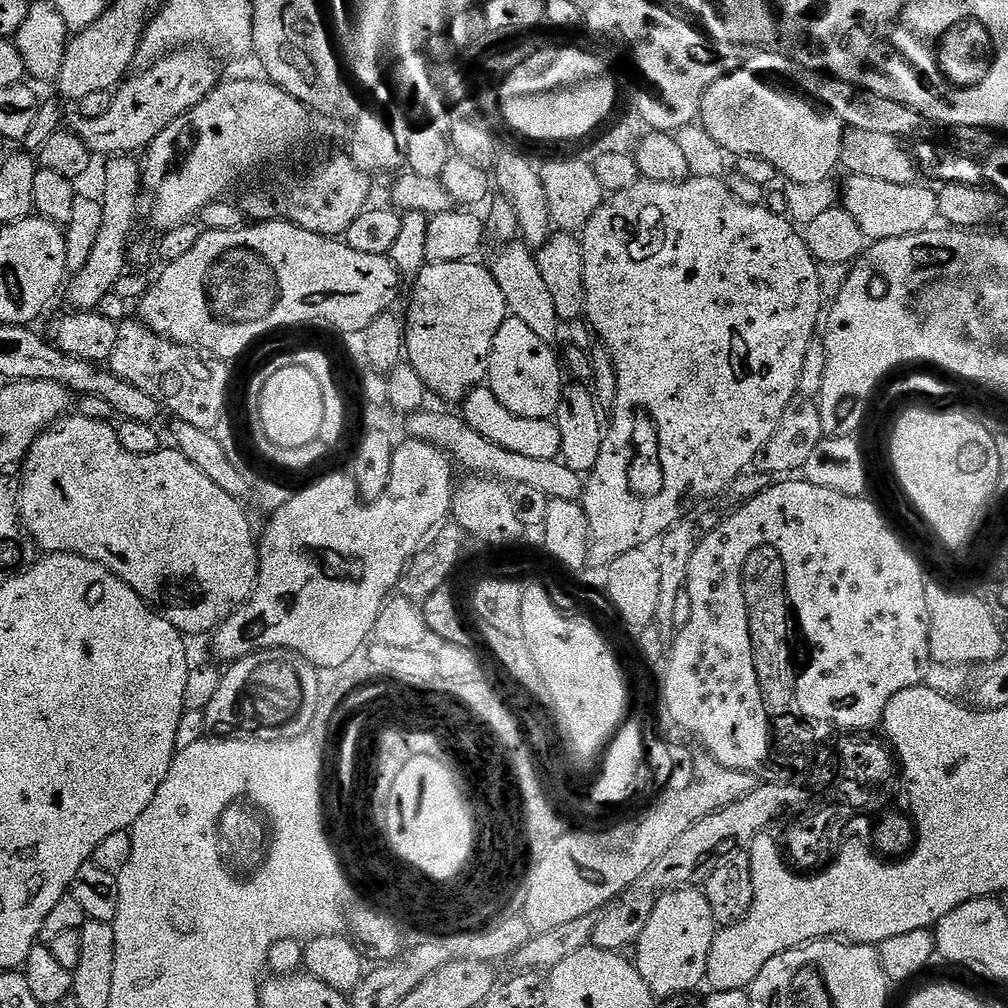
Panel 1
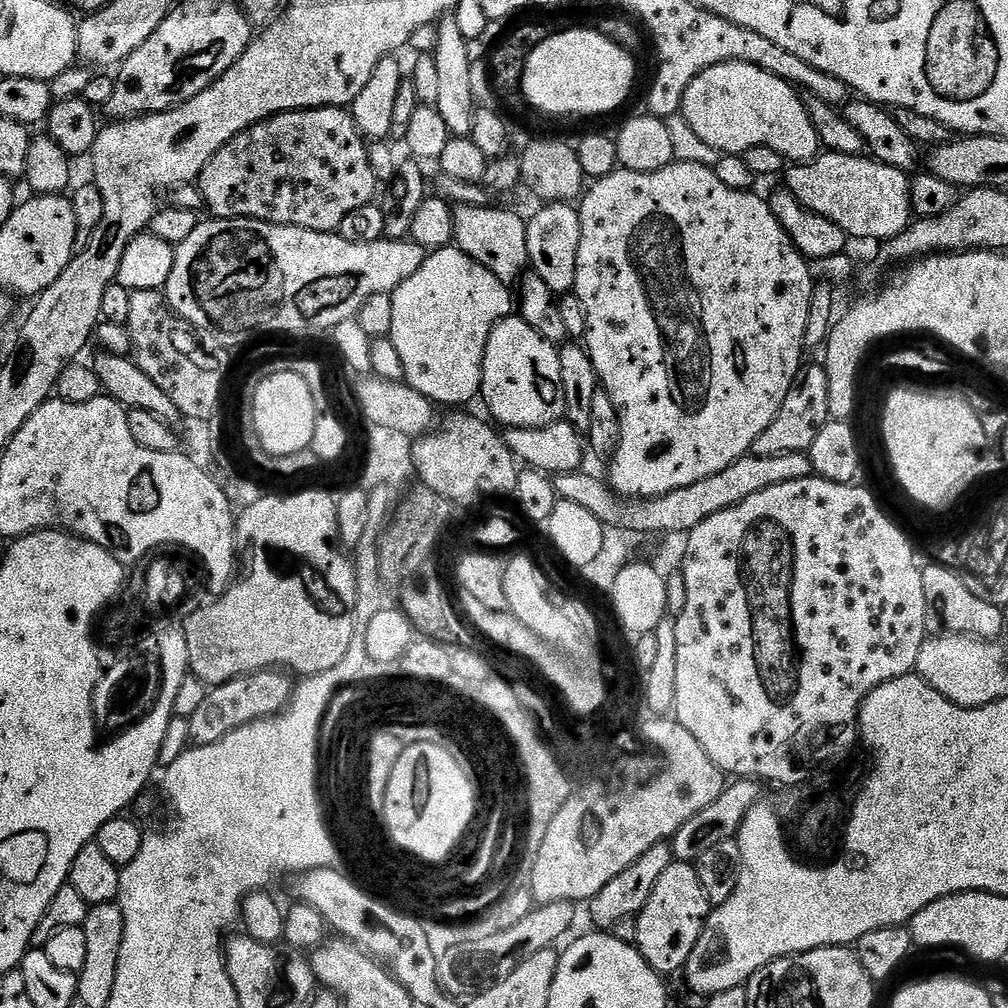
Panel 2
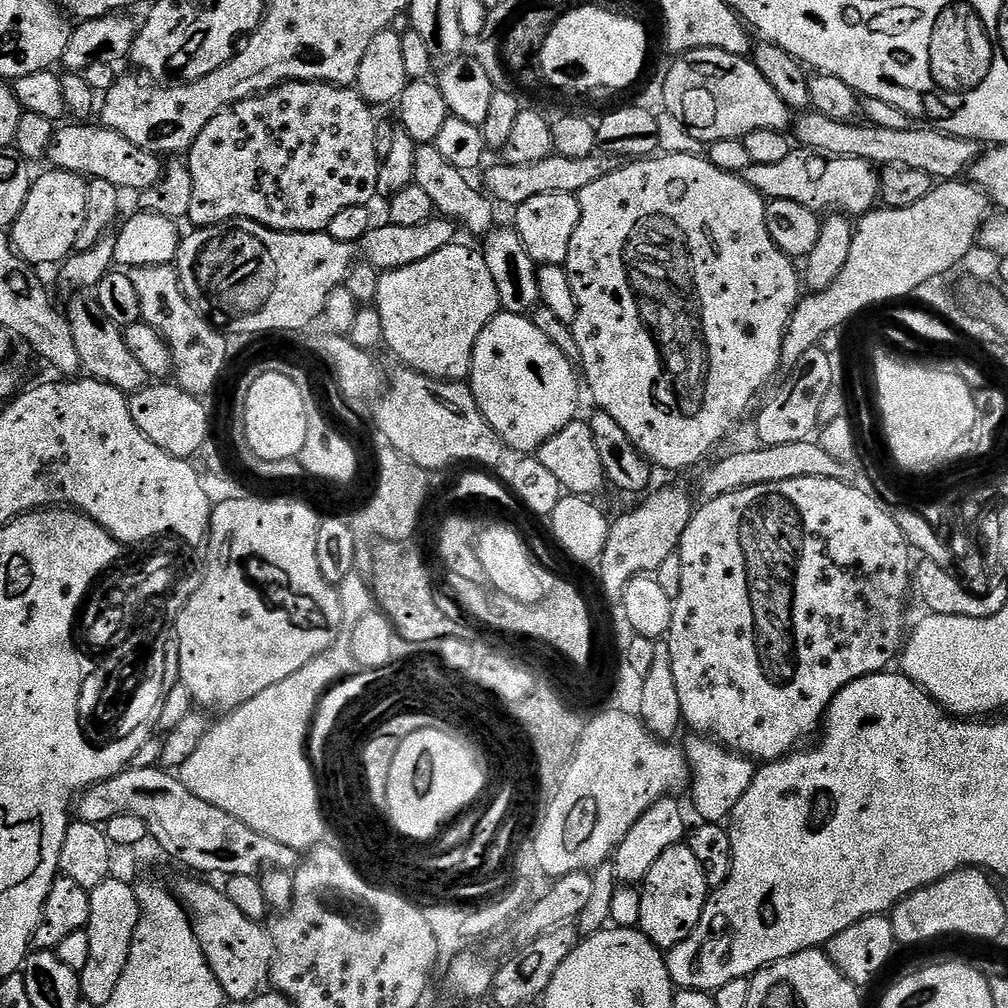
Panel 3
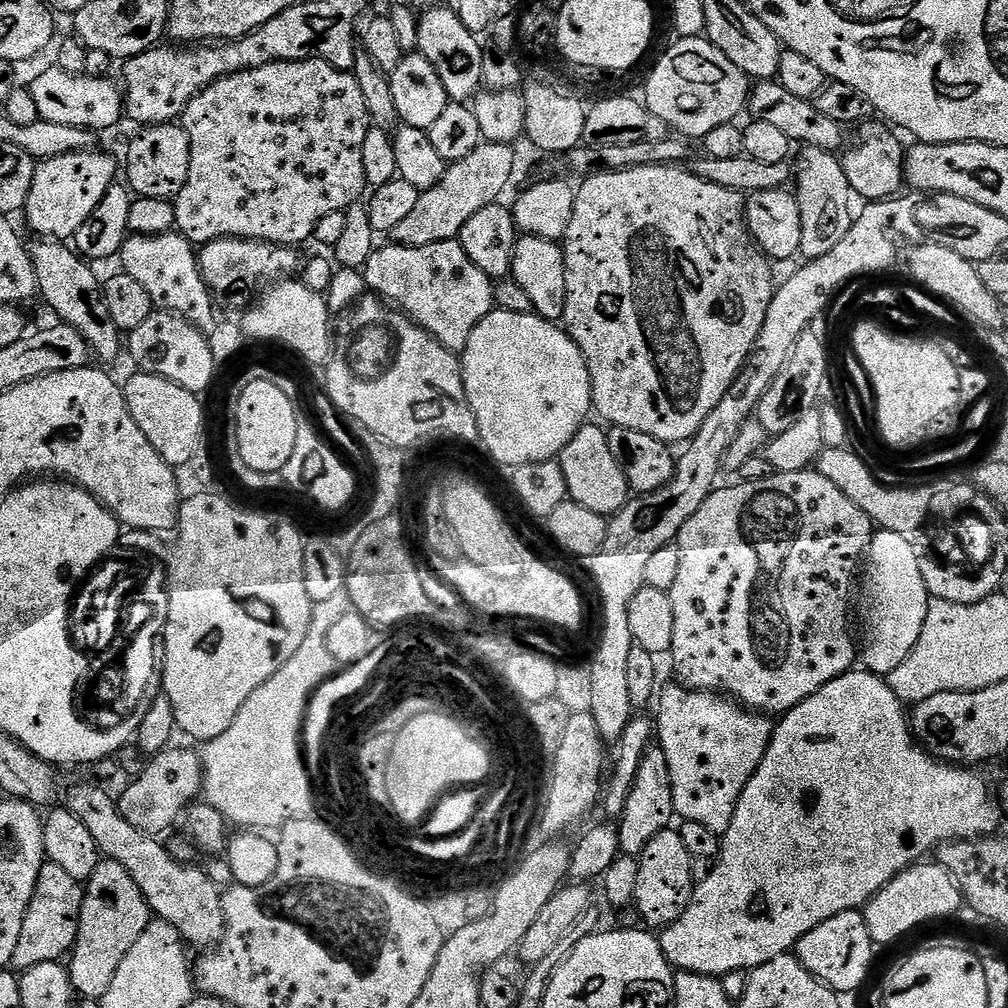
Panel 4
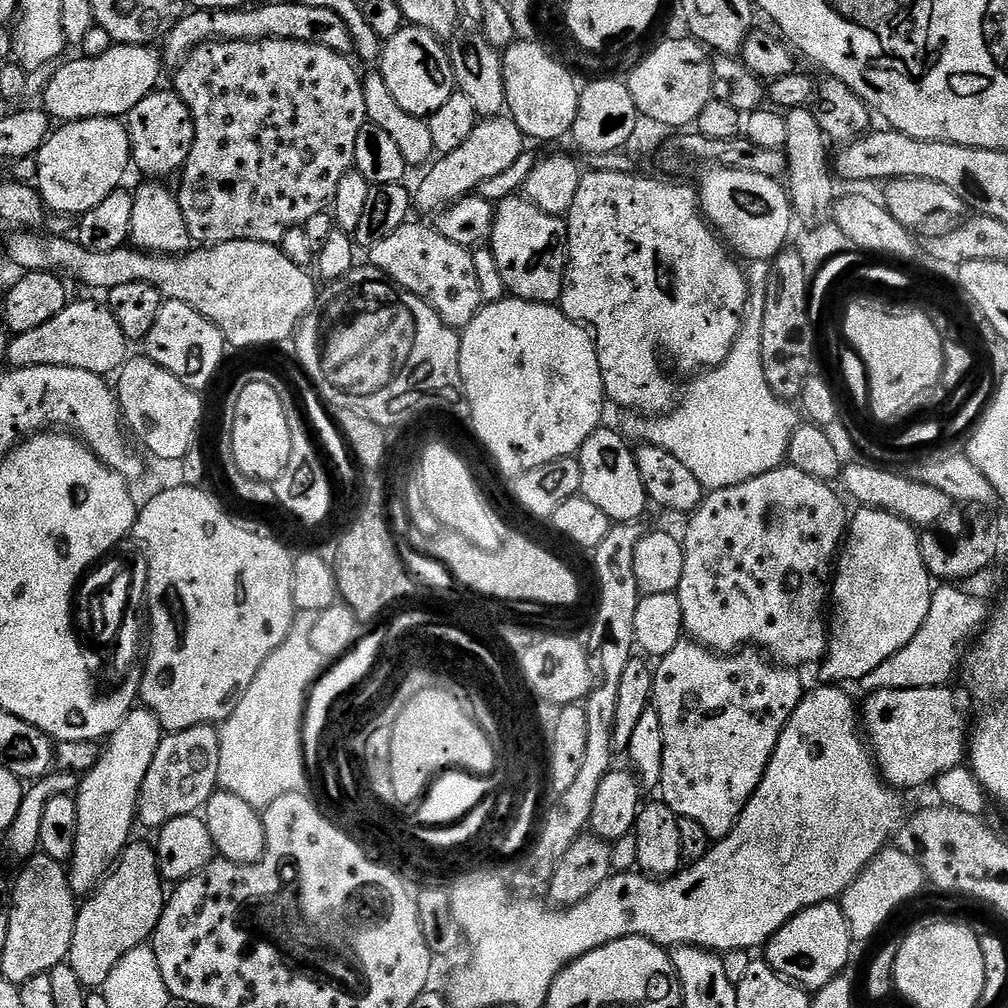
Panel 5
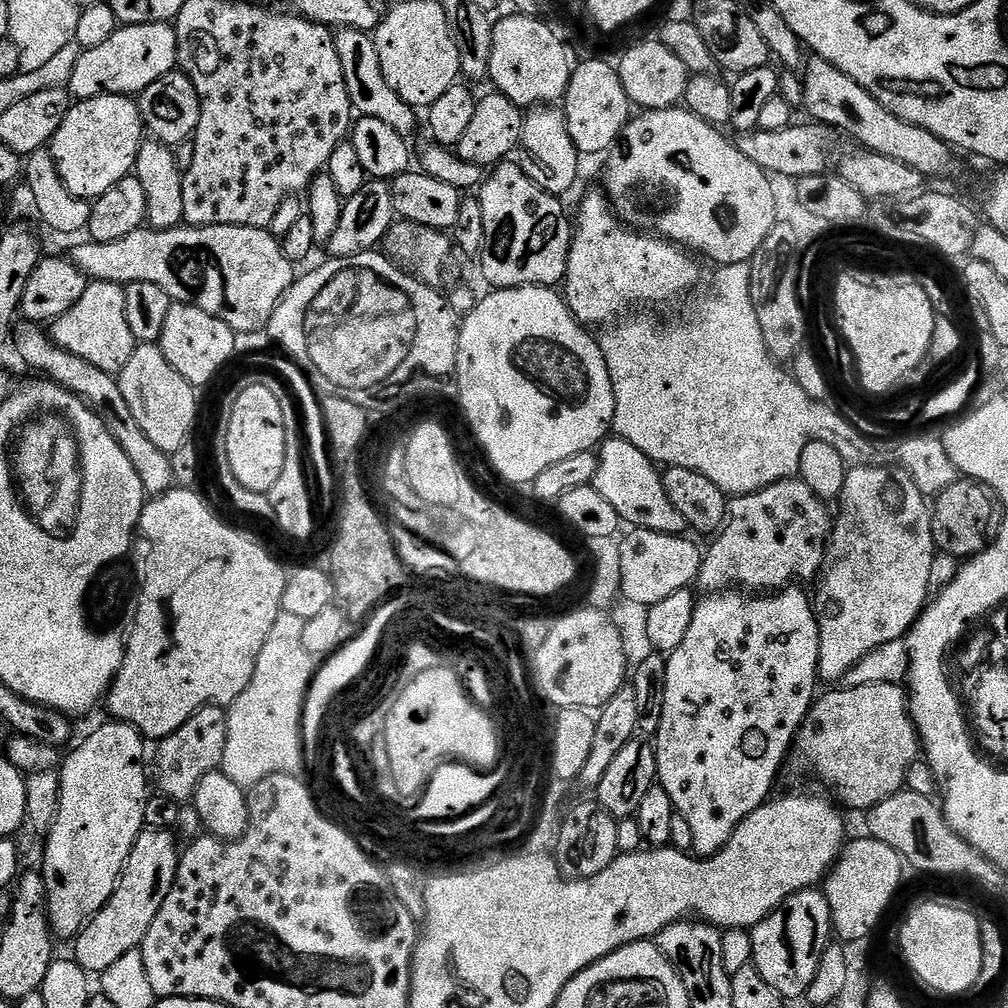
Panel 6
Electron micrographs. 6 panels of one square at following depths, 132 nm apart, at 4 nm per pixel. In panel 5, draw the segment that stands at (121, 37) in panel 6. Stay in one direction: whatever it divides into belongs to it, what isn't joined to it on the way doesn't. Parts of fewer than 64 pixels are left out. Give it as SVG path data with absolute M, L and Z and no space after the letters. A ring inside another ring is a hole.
M113 43L110 50L106 50L106 54L98 54L97 56L84 56L79 58L80 60L72 60L69 64L61 63L56 69L54 78L51 82L44 88L42 93L42 108L53 121L56 122L67 122L70 120L85 120L86 118L102 118L103 116L111 116L113 118L124 118L127 117L130 110L134 110L134 106L138 106L138 102L142 102L142 98L146 98L151 94L151 92L157 91L158 85L156 84L160 80L160 68L162 69L162 56L159 51L156 52L155 47L149 46L147 44L138 45L128 45L128 44L117 44Z

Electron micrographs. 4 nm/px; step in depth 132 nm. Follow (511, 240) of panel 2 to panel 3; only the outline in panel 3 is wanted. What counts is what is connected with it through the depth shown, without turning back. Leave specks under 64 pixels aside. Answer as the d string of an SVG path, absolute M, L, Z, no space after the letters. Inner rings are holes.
M422 144L417 147L416 157L414 158L414 183L422 186L422 191L429 196L433 209L443 219L455 222L461 229L464 228L468 232L473 232L478 238L484 238L491 232L497 223L496 212L493 201L479 187L472 188L472 184L465 173L458 171L454 166L450 166L450 162L446 162L446 158L442 158L442 154L438 154L438 150L432 144Z

